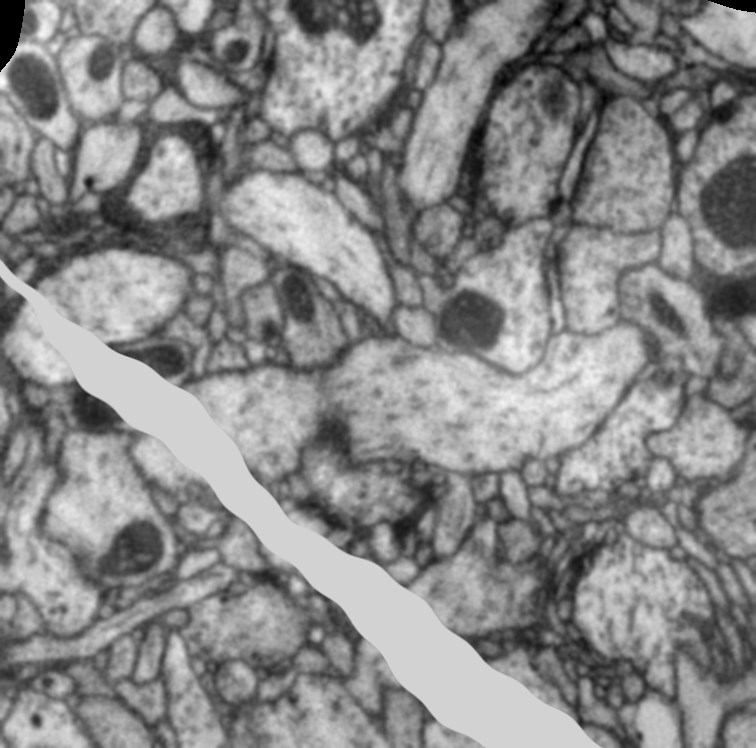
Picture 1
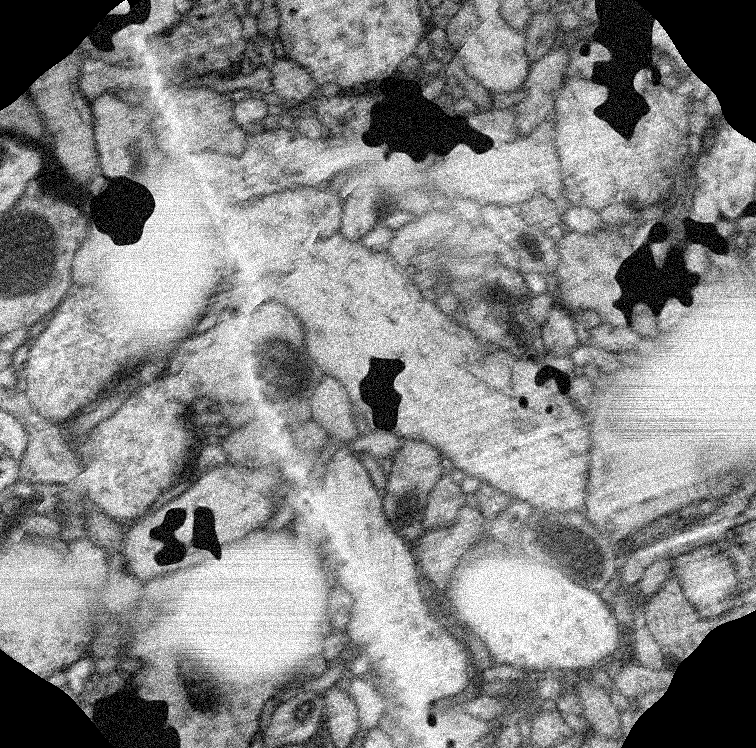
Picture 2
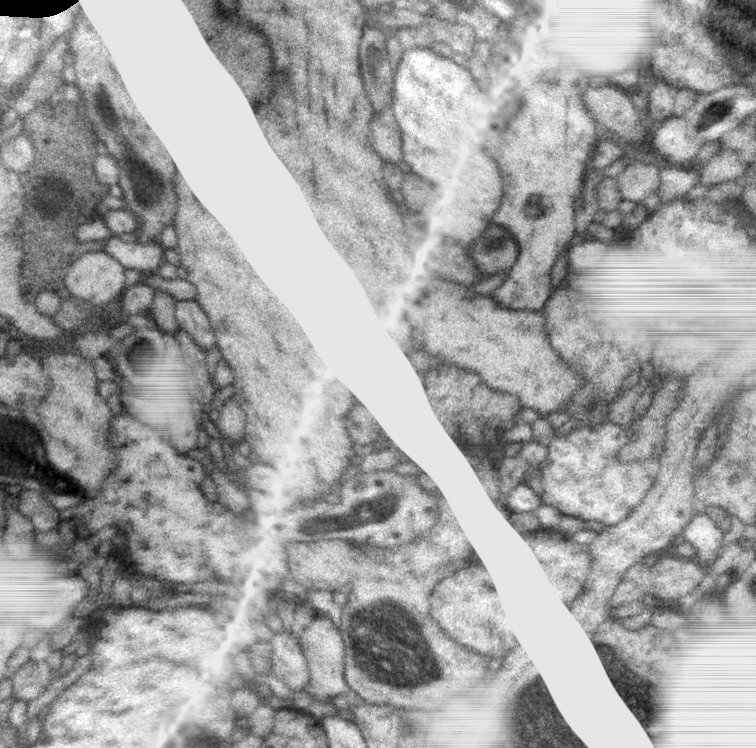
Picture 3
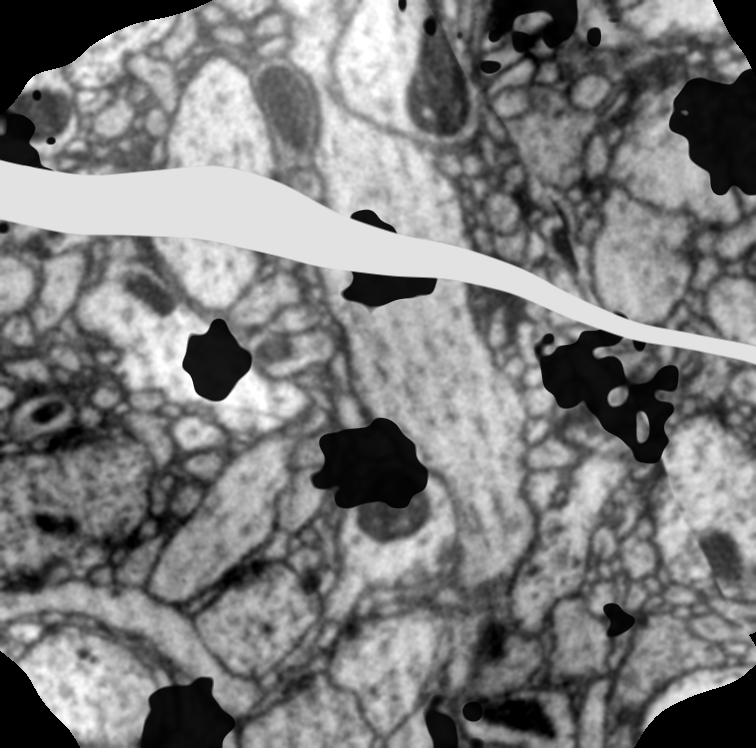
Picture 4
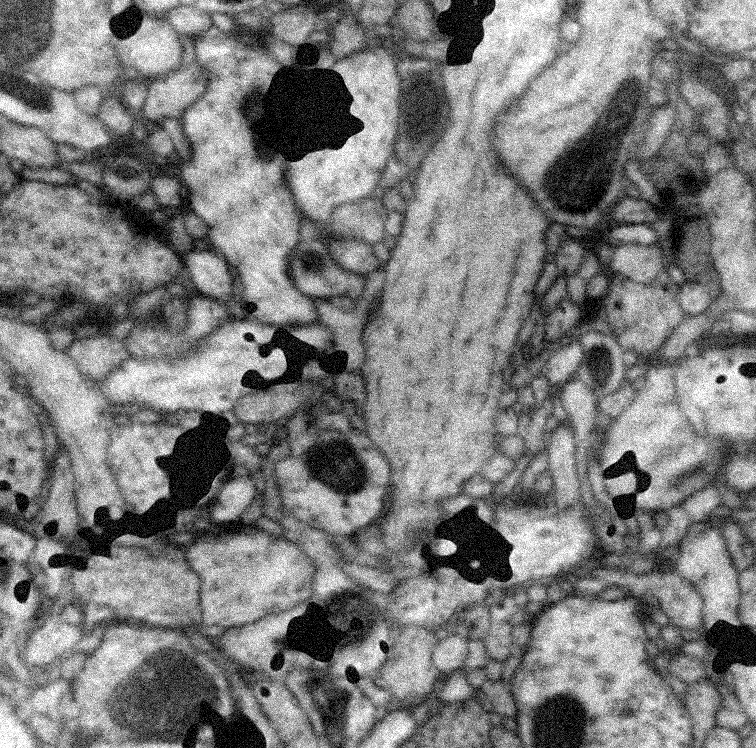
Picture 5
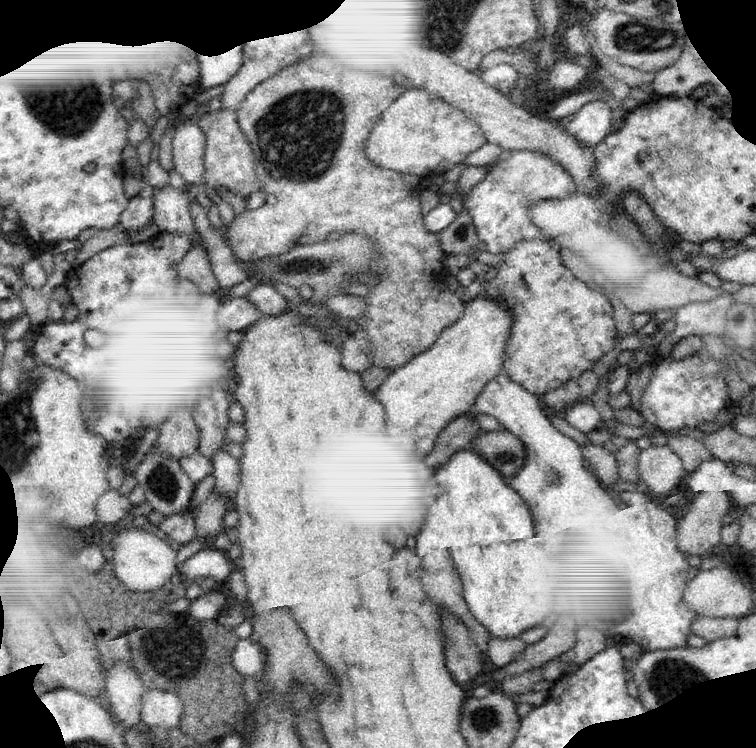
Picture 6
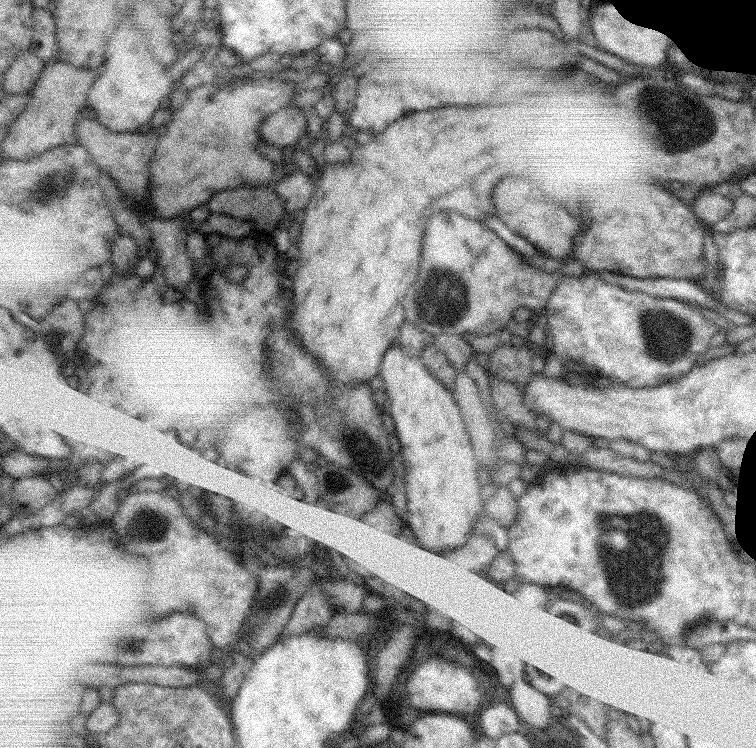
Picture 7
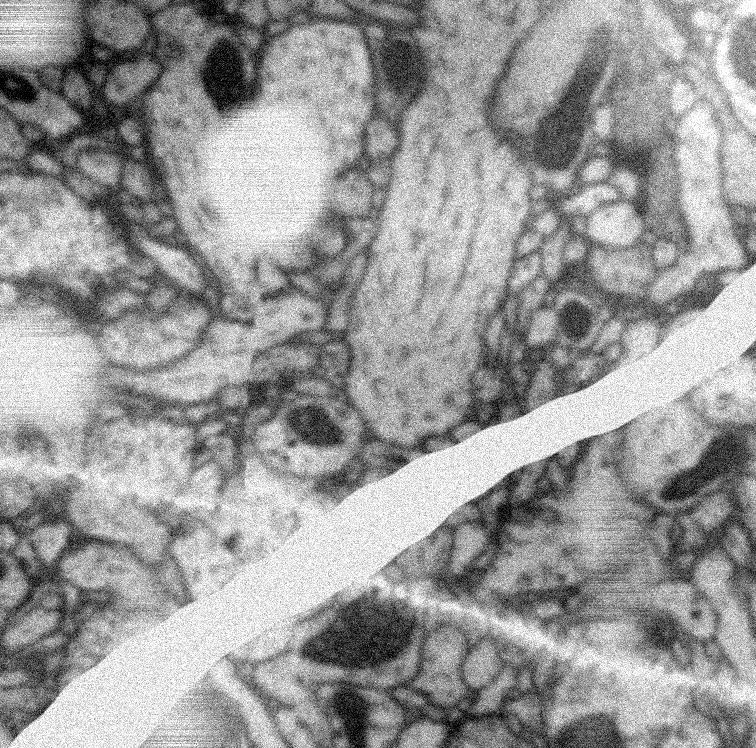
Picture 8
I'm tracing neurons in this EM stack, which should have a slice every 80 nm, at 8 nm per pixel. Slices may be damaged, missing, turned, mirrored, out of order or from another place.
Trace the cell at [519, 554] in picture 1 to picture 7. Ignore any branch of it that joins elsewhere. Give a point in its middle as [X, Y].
[282, 128]

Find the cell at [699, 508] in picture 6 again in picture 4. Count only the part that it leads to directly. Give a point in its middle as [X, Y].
[61, 278]

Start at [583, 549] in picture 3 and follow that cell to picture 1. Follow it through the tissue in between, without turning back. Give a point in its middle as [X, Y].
[592, 260]

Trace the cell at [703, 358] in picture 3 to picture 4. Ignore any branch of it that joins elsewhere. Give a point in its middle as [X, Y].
[139, 563]

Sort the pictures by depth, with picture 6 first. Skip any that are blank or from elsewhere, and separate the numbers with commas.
6, 3, 8, 5, 4, 2, 1, 7

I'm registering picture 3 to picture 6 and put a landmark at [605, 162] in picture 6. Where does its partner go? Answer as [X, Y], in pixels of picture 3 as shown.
[695, 487]

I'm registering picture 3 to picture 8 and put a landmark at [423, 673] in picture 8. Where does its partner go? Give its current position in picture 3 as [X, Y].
[345, 679]

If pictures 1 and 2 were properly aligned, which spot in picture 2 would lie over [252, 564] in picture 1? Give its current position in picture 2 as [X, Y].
[566, 328]

